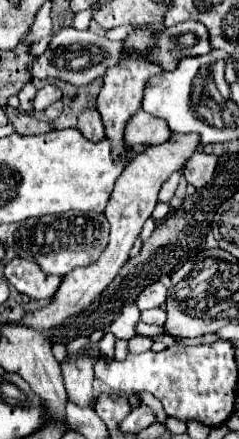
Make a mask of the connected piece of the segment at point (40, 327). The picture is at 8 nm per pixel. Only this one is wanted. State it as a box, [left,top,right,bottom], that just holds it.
[21,133,201,331]

